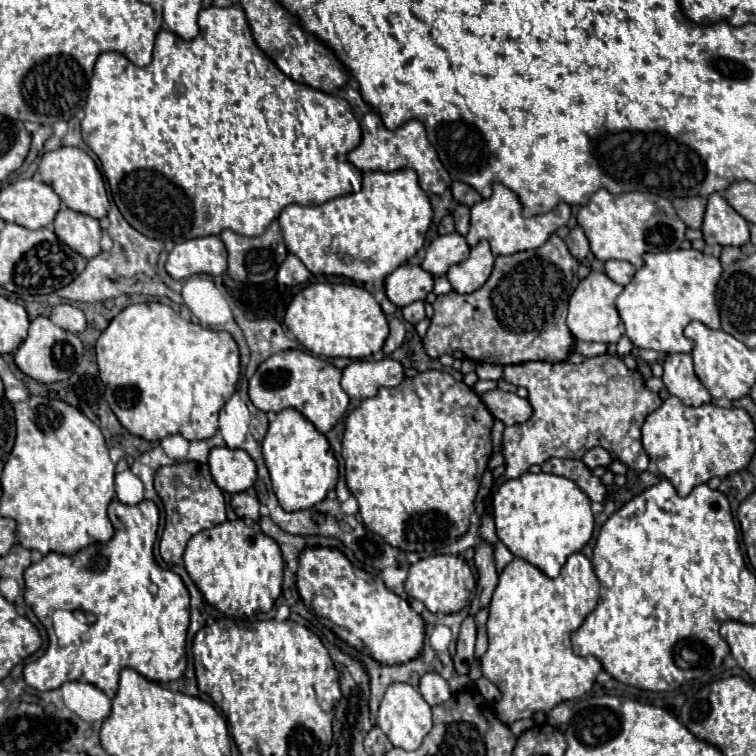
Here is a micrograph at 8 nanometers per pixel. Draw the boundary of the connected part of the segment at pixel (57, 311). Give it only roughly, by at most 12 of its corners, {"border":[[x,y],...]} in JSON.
{"border":[[70,303],[56,305],[50,319],[74,335],[86,329],[86,317]]}

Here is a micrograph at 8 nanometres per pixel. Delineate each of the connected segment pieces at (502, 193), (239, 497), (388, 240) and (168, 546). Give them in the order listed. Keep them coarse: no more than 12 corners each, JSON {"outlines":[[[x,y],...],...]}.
{"outlines":[[[496,183],[472,207],[466,243],[486,239],[494,255],[536,249],[570,219],[524,217],[516,195]],[[236,493],[230,501],[240,519],[260,519],[260,503],[250,493]],[[416,171],[288,205],[288,251],[314,275],[370,285],[424,245]],[[162,467],[164,563],[178,565],[192,535],[226,521],[208,467]]]}

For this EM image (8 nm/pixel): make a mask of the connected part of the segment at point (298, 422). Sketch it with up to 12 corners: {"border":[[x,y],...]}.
{"border":[[296,409],[276,415],[262,449],[284,511],[336,487],[326,437]]}

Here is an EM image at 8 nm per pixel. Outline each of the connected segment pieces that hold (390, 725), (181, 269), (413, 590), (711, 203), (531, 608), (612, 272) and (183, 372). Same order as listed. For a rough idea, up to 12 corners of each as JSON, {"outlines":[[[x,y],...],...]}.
{"outlines":[[[394,683],[376,725],[394,747],[414,751],[432,729],[416,687]],[[216,235],[178,243],[166,271],[176,281],[226,271]],[[458,555],[410,565],[408,597],[432,613],[462,611],[476,587]],[[720,193],[708,197],[706,245],[742,247],[748,221]],[[592,563],[504,567],[482,673],[506,725],[592,689]],[[606,261],[606,275],[628,285],[636,267],[628,261]],[[156,301],[96,343],[106,401],[146,441],[218,431],[226,331]]]}

